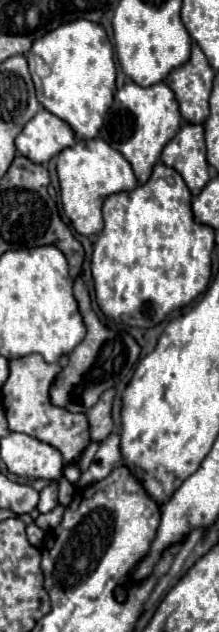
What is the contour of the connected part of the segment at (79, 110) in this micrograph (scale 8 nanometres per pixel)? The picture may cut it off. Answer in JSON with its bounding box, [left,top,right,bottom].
[32,21,116,137]

